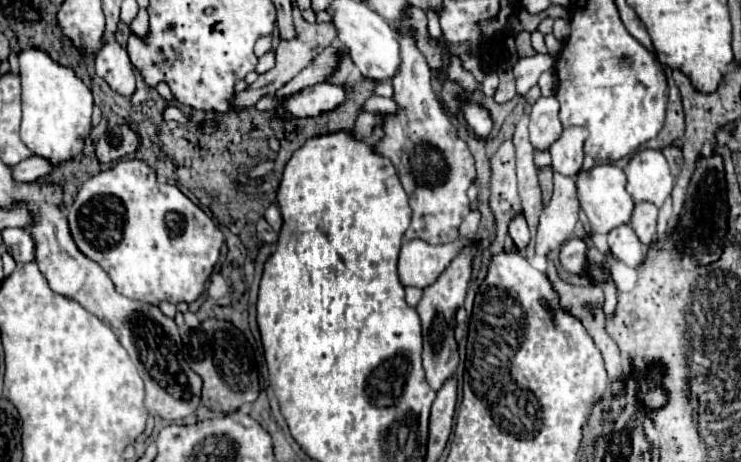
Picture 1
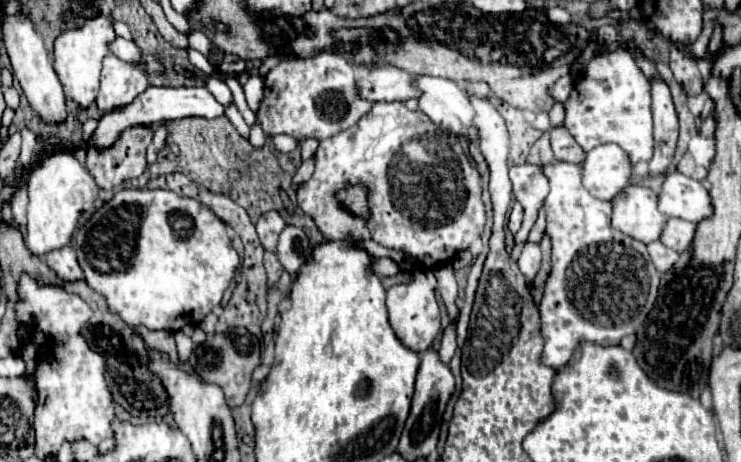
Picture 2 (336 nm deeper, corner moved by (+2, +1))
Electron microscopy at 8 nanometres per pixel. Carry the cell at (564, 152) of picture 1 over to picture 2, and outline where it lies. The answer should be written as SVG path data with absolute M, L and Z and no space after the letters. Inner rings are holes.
M614 143L594 147L586 153L582 183L598 199L610 201L642 179L644 175L636 171L628 153Z

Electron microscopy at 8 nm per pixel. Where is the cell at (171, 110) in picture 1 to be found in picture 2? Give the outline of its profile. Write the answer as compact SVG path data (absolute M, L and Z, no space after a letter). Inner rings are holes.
M106 55L102 67L102 83L96 97L96 105L100 111L116 109L118 105L128 105L142 89L148 89L148 77L140 69L126 65L114 55Z

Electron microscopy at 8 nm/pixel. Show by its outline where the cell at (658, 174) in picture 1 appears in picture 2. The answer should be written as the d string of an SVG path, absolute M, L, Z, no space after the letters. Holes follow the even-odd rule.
M678 171L666 175L660 193L660 209L666 217L680 217L684 221L702 221L714 213L708 189Z

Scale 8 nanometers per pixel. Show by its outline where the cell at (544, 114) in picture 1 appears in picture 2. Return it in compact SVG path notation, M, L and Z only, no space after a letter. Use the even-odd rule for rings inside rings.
M538 165L509 167L509 177L514 187L514 195L518 203L524 207L524 221L522 221L522 227L514 233L514 241L524 243L538 217L538 209L542 207L542 197L546 197L548 193L548 185Z

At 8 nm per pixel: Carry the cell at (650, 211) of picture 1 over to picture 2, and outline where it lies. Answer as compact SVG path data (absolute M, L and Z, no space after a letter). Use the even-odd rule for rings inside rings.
M672 217L666 221L666 229L664 229L660 241L666 247L674 249L676 253L684 253L686 249L692 247L694 235L696 235L696 223L688 223L688 221Z

